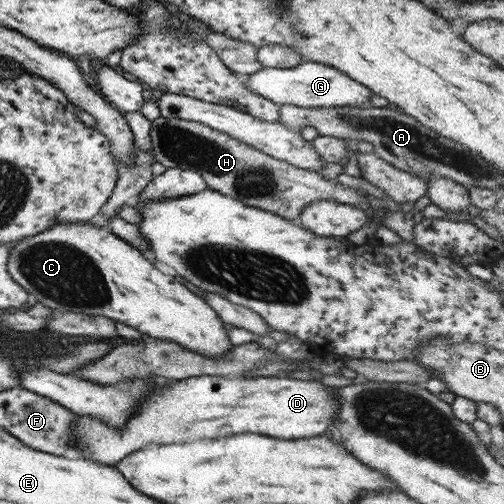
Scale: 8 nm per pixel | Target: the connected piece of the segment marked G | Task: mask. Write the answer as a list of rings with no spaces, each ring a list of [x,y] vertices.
[[[304,61],[291,68],[261,67],[255,74],[242,77],[245,87],[277,106],[293,104],[299,107],[364,106],[373,93],[363,84],[339,72],[331,65]]]

